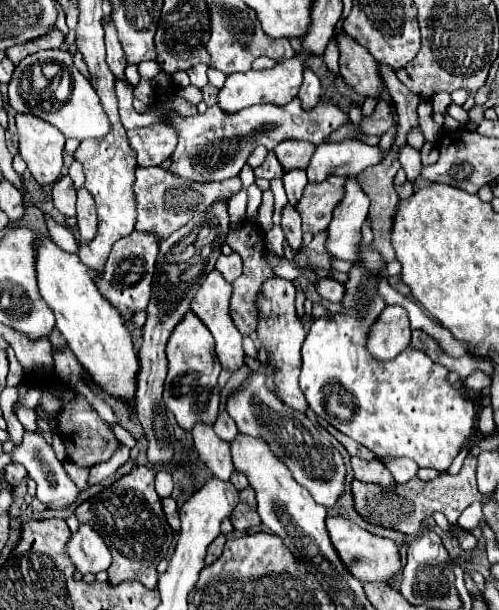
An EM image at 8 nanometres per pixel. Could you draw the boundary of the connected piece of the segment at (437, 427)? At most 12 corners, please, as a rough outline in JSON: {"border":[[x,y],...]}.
{"border":[[372,247],[314,319],[300,389],[378,459],[446,471],[477,410],[420,349],[374,363]]}

